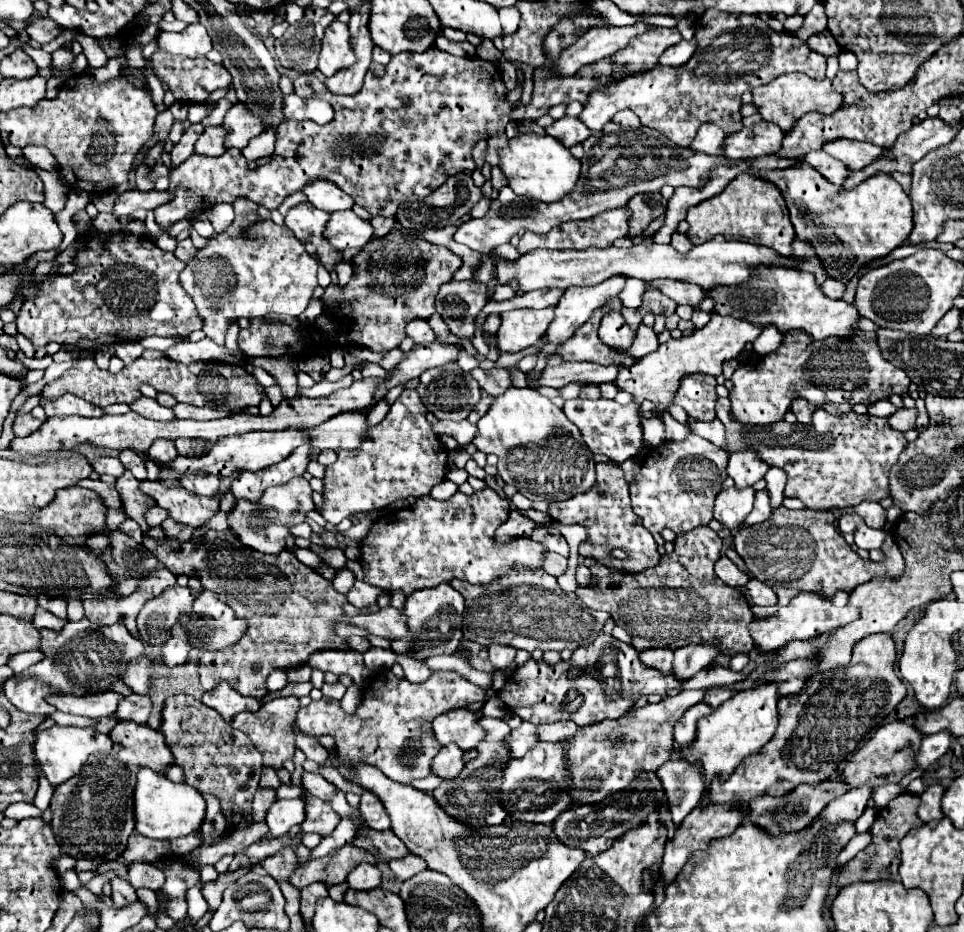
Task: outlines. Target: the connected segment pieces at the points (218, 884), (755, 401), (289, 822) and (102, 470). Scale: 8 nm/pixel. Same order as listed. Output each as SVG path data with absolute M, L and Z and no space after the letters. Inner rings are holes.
M239 868L237 872L227 872L227 874L221 874L217 880L213 880L213 882L205 882L205 886L203 886L203 896L205 896L205 900L209 902L209 908L217 908L219 904L221 904L221 894L223 894L223 890L231 884L231 882L235 882L239 876L243 876L243 874L247 874L251 868Z
M787 332L777 350L741 362L731 382L733 416L743 424L771 424L783 420L795 398L805 398L817 406L825 402L873 404L893 392L907 392L911 380L881 356L875 332L855 332L851 338L829 338L823 342L811 340L805 332Z
M303 798L295 800L277 800L265 816L265 822L271 830L273 836L283 836L287 834L293 826L301 824L305 816L305 804Z
M97 458L97 460L91 462L91 466L97 474L109 474L109 476L115 476L115 478L119 478L125 472L119 458Z

